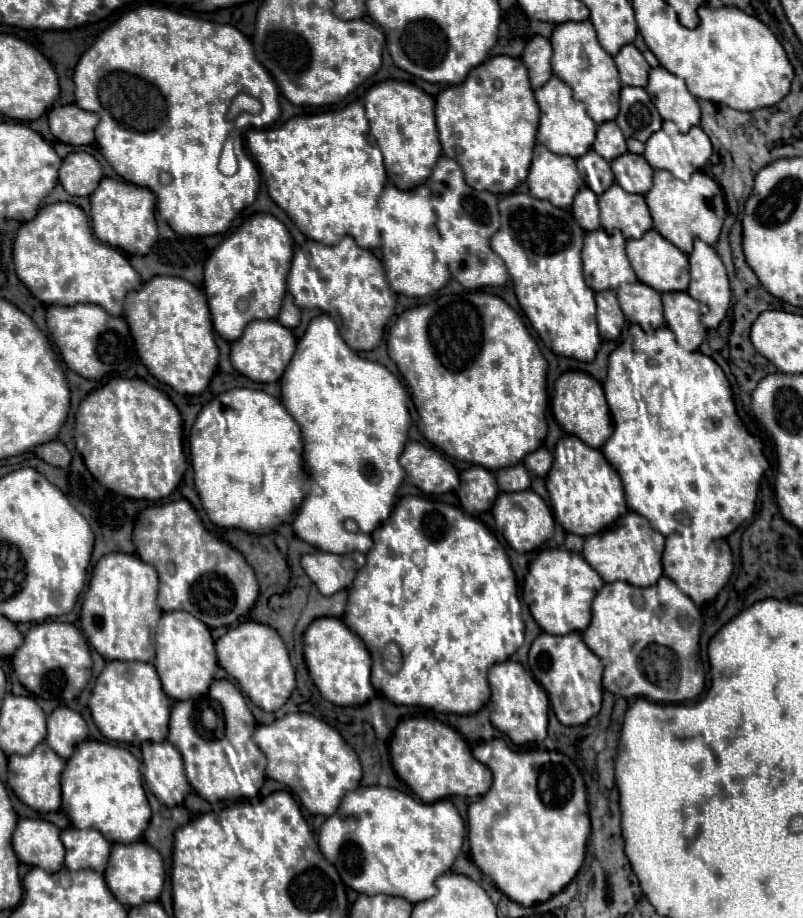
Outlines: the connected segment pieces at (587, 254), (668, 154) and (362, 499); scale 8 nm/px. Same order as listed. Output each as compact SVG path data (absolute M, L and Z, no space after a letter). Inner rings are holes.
M604 229L586 233L582 261L584 261L584 279L592 291L616 289L622 283L636 283L636 275L628 263L624 251L626 239L616 231L608 235Z
M692 127L686 135L682 133L670 135L666 129L660 129L656 131L656 135L652 135L652 139L648 139L646 151L644 151L644 159L650 163L652 169L666 169L676 179L682 179L682 181L688 181L692 173L700 171L710 159L710 155L712 155L712 143L700 127Z
M320 315L310 321L304 337L298 341L296 355L288 365L288 371L284 371L280 379L280 385L282 403L302 429L306 469L316 483L304 497L304 503L292 523L294 533L320 551L336 551L338 555L344 551L366 553L372 547L372 533L390 517L396 491L404 479L404 469L398 463L410 427L410 413L406 405L408 393L404 385L384 365L368 361L352 351L340 337L330 315ZM346 519L356 521L356 533L346 531Z

